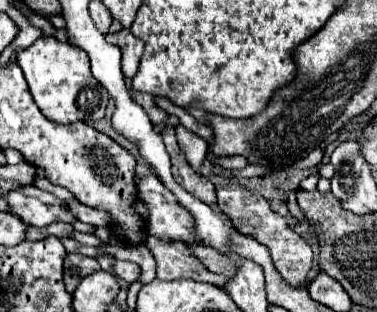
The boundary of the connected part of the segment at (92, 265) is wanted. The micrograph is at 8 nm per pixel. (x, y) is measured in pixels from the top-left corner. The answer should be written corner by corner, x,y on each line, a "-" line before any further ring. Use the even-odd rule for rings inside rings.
67,254
63,268
65,268
65,286
73,294
77,284
81,282
81,278
99,270
99,262
95,258
83,256
83,254

